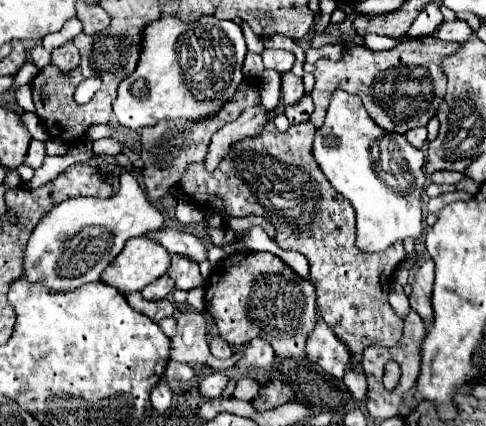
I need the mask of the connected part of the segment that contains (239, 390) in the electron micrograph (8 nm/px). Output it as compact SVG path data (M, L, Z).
M242 378L242 382L236 382L236 390L234 390L234 398L238 400L254 400L256 394L260 390L258 380L254 378Z

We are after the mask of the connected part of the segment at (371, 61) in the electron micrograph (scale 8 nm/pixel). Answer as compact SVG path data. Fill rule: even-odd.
M422 36L410 38L398 44L394 50L386 52L372 52L366 46L352 46L342 52L340 62L320 58L314 64L312 72L316 84L310 92L314 100L314 112L310 116L310 122L314 126L320 126L324 122L330 96L336 88L340 88L350 94L358 94L370 118L388 132L406 134L412 128L426 126L428 120L436 116L438 106L442 104L446 94L446 78L436 78L438 72L442 74L440 62L444 56L454 54L458 48L460 44L456 42L446 42L436 36Z

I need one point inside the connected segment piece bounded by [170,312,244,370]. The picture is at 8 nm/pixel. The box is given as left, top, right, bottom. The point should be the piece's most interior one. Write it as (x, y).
(189, 344)

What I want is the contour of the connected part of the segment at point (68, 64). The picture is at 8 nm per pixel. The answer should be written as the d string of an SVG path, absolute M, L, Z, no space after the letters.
M72 40L66 42L62 48L52 50L52 62L64 72L70 72L80 66L80 54L78 48L72 44Z

